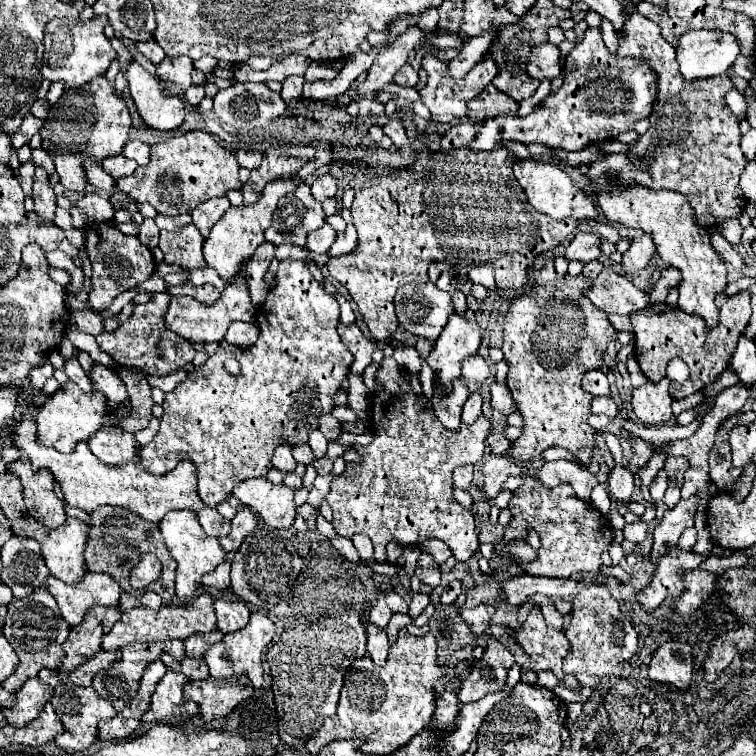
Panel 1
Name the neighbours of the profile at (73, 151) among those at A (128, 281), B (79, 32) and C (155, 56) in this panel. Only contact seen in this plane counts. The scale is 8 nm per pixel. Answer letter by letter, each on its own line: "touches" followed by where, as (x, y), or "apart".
A: apart
B: touches (84, 84)
C: apart

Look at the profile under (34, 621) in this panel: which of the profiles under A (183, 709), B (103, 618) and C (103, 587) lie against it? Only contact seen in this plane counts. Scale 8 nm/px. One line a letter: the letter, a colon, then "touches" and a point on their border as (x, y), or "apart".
A: apart
B: touches (63, 648)
C: touches (58, 607)

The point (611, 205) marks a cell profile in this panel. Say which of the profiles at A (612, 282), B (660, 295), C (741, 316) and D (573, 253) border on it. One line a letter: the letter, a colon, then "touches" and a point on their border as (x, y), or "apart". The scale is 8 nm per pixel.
A: apart
B: touches (677, 269)
C: touches (701, 316)
D: apart

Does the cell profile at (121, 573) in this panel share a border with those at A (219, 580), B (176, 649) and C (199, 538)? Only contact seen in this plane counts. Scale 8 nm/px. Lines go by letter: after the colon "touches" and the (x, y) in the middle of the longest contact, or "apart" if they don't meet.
A: apart
B: apart
C: touches (171, 557)

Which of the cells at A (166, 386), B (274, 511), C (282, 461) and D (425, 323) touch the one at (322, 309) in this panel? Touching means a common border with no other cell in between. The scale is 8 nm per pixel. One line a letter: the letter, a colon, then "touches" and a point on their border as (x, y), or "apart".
A: touches (177, 384)
B: touches (244, 481)
C: touches (273, 452)
D: apart

